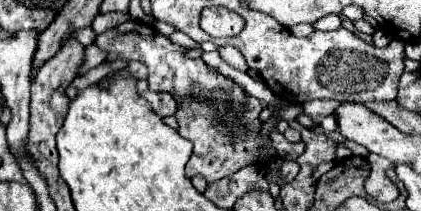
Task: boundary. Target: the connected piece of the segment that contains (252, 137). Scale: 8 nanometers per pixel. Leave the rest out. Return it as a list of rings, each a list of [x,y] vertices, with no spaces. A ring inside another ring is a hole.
[[[124,22],[104,34],[94,42],[106,52],[106,62],[126,60],[142,62],[148,68],[148,90],[150,92],[170,92],[178,100],[178,132],[194,144],[192,156],[186,164],[186,176],[204,176],[208,182],[218,182],[250,164],[260,154],[260,146],[268,146],[268,158],[276,156],[270,138],[260,138],[258,130],[262,126],[258,114],[264,104],[252,98],[234,80],[212,72],[202,58],[190,60],[184,56],[184,48],[172,44],[166,36],[158,34],[150,24],[144,22]]]

